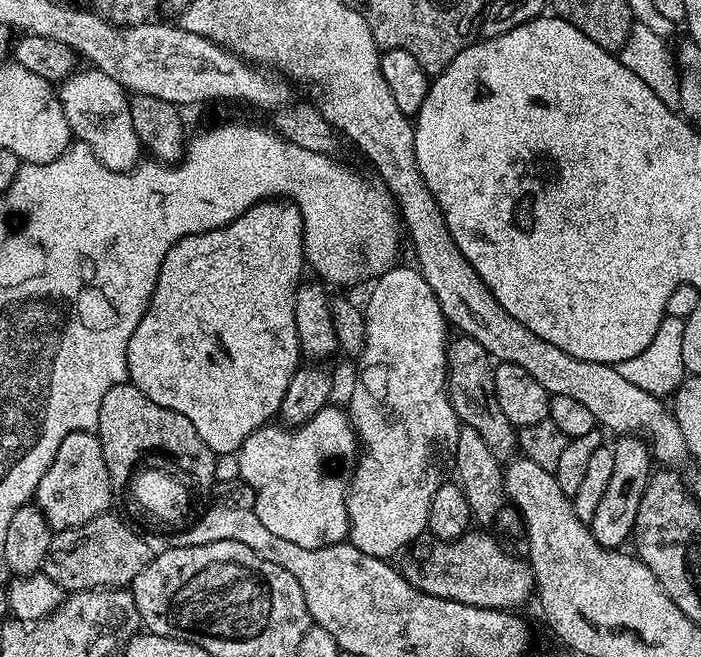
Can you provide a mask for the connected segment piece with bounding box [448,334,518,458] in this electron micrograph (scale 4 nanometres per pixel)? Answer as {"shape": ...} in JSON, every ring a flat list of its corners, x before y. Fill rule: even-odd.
{"shape":[[463,334,457,335,448,346,448,397,461,425,476,428,478,434,482,434,482,442,490,446,495,456,508,458,517,451,518,429,506,414,502,414,502,406,498,406,494,390,494,361,481,344]]}

